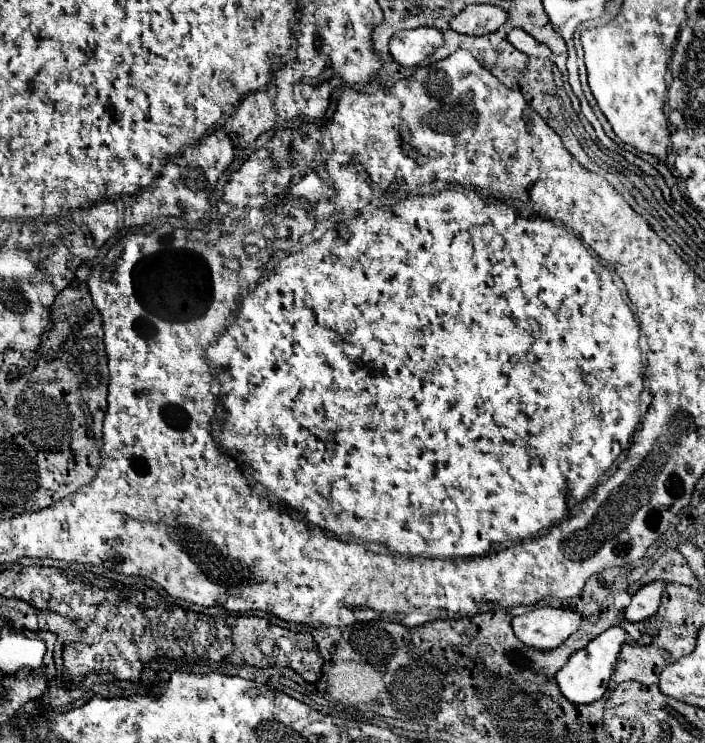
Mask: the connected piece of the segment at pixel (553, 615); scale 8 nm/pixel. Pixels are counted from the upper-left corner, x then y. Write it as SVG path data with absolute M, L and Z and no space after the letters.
M542 607L512 619L514 635L528 647L552 651L578 631L582 617L568 609Z

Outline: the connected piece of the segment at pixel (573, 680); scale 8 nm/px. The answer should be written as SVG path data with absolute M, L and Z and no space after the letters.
M610 627L608 631L600 633L594 641L590 641L584 649L574 653L568 663L556 673L556 681L560 685L562 695L574 703L574 705L588 705L592 701L598 701L606 689L608 689L608 679L612 675L616 657L620 653L620 647L626 639L626 631L622 627Z

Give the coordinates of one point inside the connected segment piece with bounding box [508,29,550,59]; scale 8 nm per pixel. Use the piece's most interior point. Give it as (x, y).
(520, 39)

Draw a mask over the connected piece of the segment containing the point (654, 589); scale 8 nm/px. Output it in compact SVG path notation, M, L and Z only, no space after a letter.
M650 583L644 585L638 593L632 595L632 603L626 607L624 617L630 623L640 623L646 621L648 617L652 617L660 605L660 597L662 597L662 589L664 583Z

